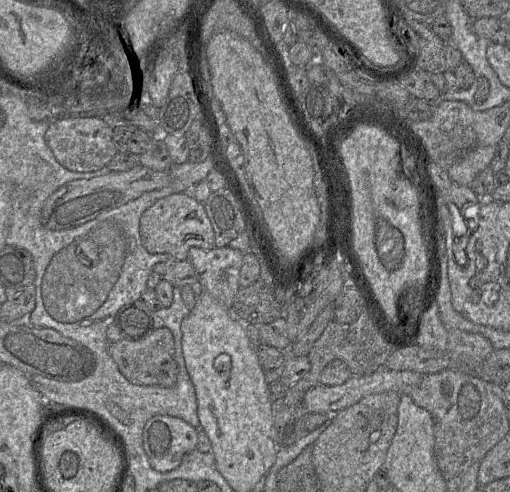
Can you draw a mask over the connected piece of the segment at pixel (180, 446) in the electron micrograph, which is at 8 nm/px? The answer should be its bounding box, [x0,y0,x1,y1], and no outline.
[143,415,197,471]

